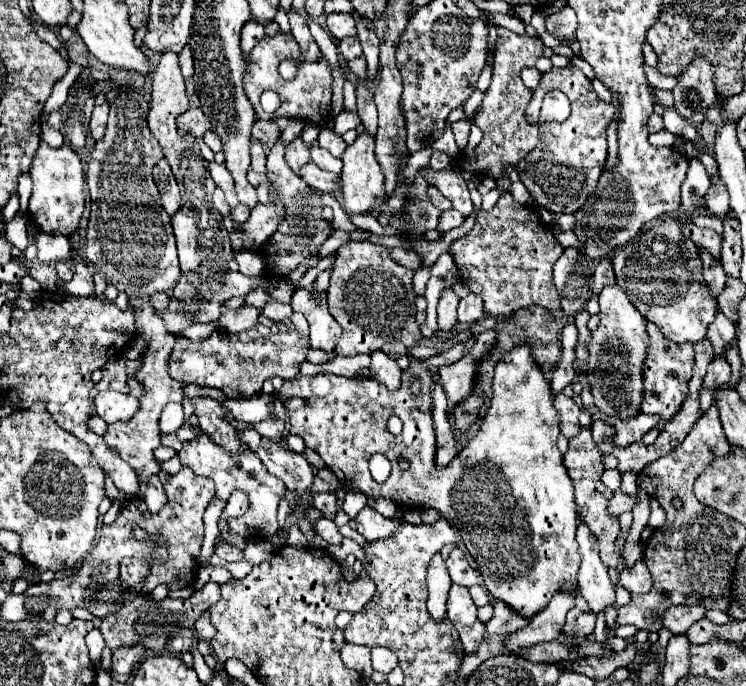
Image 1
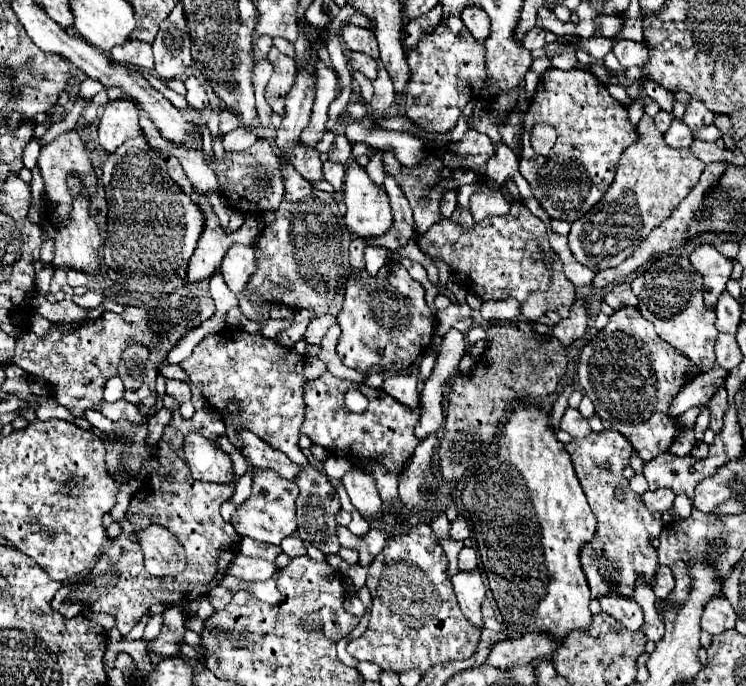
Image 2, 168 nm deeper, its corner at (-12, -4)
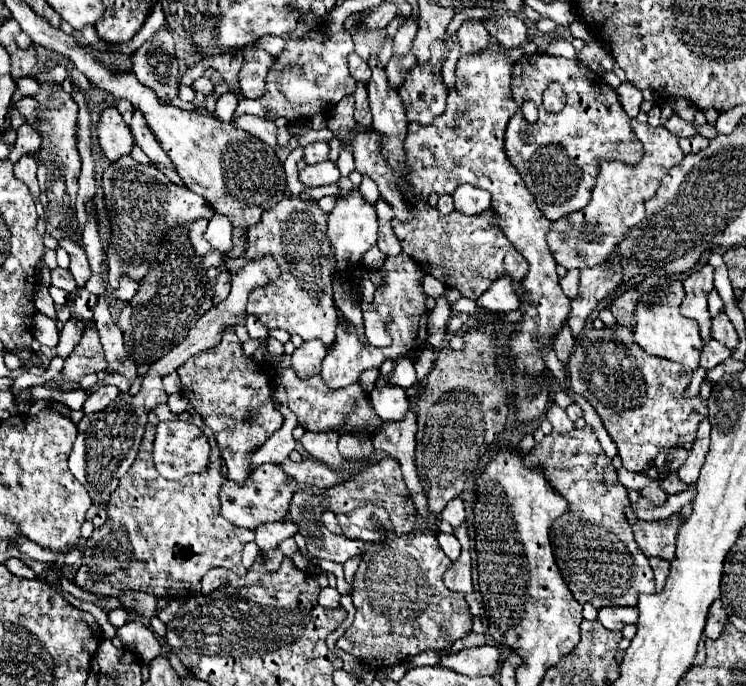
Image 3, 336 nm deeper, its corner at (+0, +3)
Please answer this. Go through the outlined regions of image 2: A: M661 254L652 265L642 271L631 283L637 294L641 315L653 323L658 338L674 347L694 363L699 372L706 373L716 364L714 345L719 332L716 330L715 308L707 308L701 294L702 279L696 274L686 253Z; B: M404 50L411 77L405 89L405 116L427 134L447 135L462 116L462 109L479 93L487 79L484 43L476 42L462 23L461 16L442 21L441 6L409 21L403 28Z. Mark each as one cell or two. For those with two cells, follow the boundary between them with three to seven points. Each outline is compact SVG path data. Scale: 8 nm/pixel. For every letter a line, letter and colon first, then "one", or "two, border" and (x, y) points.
A: one
B: two, border (442, 21), (433, 31), (426, 33), (420, 39), (418, 45), (407, 54)

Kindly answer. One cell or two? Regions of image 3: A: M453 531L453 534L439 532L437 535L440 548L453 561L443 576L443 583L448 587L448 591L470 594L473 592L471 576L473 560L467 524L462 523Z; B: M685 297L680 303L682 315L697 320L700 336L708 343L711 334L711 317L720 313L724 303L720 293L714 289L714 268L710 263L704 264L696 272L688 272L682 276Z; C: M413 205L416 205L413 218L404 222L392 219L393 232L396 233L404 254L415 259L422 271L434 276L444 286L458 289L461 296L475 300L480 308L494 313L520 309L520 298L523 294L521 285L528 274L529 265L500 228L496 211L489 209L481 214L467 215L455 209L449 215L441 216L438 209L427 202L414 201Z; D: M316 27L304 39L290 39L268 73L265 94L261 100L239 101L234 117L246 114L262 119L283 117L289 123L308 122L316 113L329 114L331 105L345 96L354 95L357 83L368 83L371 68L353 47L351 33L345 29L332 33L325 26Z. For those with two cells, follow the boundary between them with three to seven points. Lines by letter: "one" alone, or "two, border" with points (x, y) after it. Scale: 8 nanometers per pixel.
A: two, border (453, 533), (460, 544), (460, 553), (453, 561)
B: two, border (713, 288), (706, 299), (710, 317)
C: two, border (520, 296), (514, 290), (510, 278), (507, 275), (503, 275), (496, 279), (475, 301)
D: two, border (354, 51), (347, 57), (347, 68), (349, 73), (358, 81)

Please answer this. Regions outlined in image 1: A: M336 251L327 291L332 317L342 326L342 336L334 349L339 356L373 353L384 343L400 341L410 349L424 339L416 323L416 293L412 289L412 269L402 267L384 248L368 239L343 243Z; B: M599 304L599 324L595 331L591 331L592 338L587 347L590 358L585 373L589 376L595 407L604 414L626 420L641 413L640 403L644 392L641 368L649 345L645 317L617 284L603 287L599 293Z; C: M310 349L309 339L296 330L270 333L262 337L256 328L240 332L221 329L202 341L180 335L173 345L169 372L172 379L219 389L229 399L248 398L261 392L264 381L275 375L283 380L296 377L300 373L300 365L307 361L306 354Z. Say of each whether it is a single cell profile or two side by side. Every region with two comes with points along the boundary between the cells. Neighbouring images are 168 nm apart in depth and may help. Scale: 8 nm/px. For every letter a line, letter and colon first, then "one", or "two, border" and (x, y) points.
A: one
B: one
C: one

